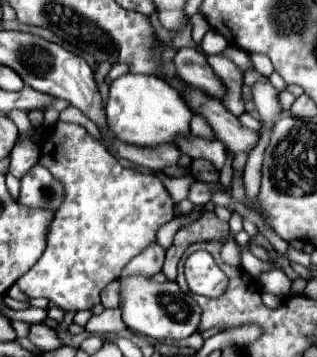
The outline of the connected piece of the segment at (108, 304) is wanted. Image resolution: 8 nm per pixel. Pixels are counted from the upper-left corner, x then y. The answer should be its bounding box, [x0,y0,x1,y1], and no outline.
[101,280,119,308]

